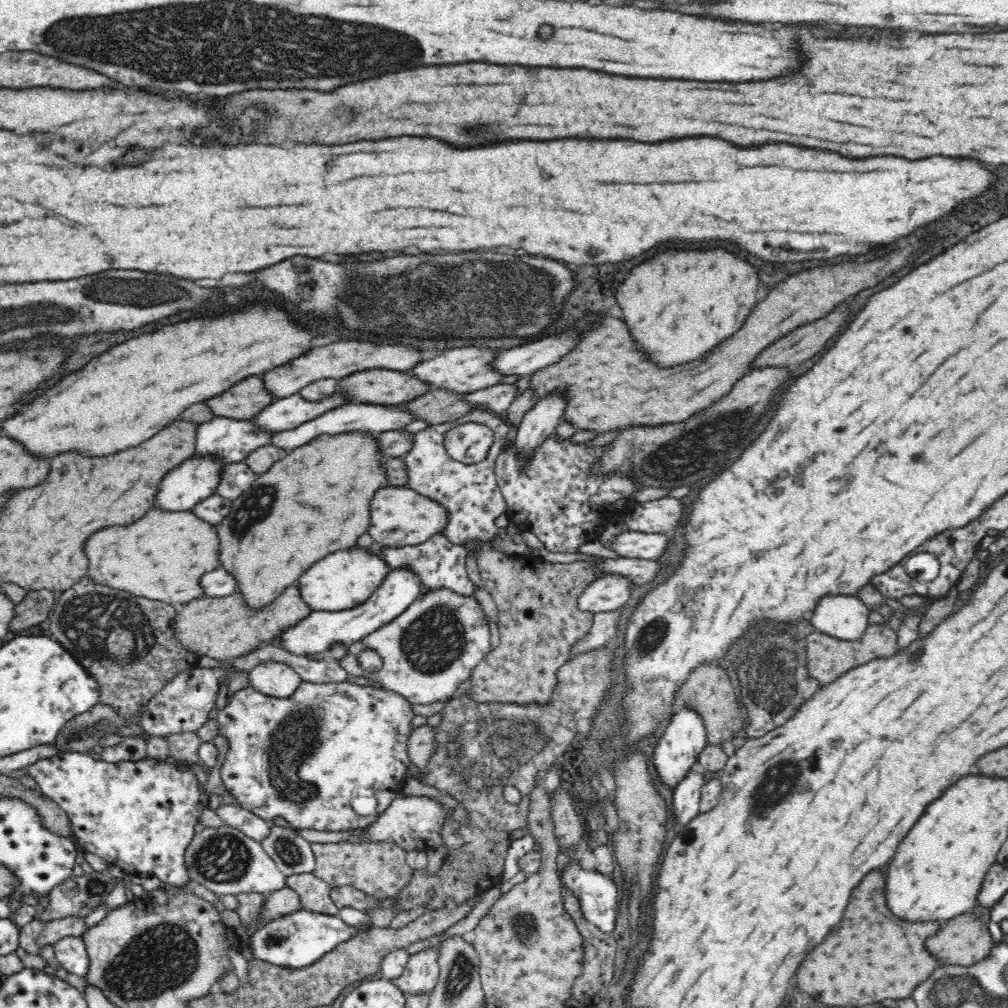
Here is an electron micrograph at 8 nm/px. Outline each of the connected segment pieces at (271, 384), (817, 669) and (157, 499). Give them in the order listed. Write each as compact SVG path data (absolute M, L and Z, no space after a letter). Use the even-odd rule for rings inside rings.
M349 339L330 343L328 346L318 348L318 350L312 350L312 352L308 350L304 355L292 358L290 362L276 366L276 368L267 371L260 377L264 381L266 393L272 395L272 399L285 399L299 394L304 387L307 387L310 383L315 383L317 380L327 378L338 380L358 372L374 369L408 373L417 364L418 358L420 358L420 352L411 347L390 344L378 344L376 346L376 344L370 342Z
M888 624L868 625L863 635L862 640L856 642L837 640L816 630L806 636L804 652L808 675L812 679L816 679L816 682L823 687L834 682L839 676L851 671L854 667L866 664L874 659L889 659L897 653L897 633L890 629Z
M212 455L186 459L182 464L167 472L167 475L161 480L158 490L154 494L152 507L166 512L190 511L190 508L194 508L196 504L202 502L204 498L208 498L216 490L224 465L216 459L212 459Z

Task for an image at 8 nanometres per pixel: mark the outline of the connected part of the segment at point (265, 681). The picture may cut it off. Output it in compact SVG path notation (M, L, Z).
M274 661L260 663L249 672L250 686L274 698L290 698L302 681L301 676L292 667Z

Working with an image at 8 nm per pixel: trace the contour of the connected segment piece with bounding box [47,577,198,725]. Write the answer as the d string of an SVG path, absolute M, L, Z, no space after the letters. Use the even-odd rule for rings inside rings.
M88 577L64 592L47 621L57 641L100 687L98 703L112 708L127 725L137 722L147 702L176 674L197 666L198 657L189 654L172 635L177 607L124 596L124 592L103 588ZM96 600L100 602L98 608Z

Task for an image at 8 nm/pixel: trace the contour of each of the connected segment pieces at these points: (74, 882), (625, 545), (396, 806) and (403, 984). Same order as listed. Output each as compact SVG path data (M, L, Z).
M93 871L83 876L69 876L49 894L46 910L39 916L46 924L51 920L76 916L85 918L94 908L106 902L114 888L114 879L105 871Z
M624 531L611 539L610 545L606 548L611 549L618 557L636 558L653 560L660 558L664 550L668 548L668 537L671 534L644 534L636 531Z
M400 796L395 798L372 824L365 827L359 834L352 834L344 841L348 841L348 843L383 843L390 841L407 853L414 850L425 852L442 845L442 835L440 835L442 823L451 815L452 811L450 809L444 810L442 804L432 798Z
M434 945L409 956L402 976L393 983L408 994L430 993L439 979L439 947Z

